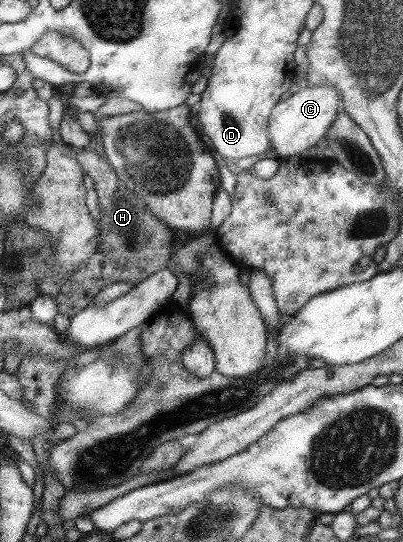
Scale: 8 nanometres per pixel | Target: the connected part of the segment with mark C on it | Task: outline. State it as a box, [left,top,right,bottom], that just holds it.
[267,84,340,161]

